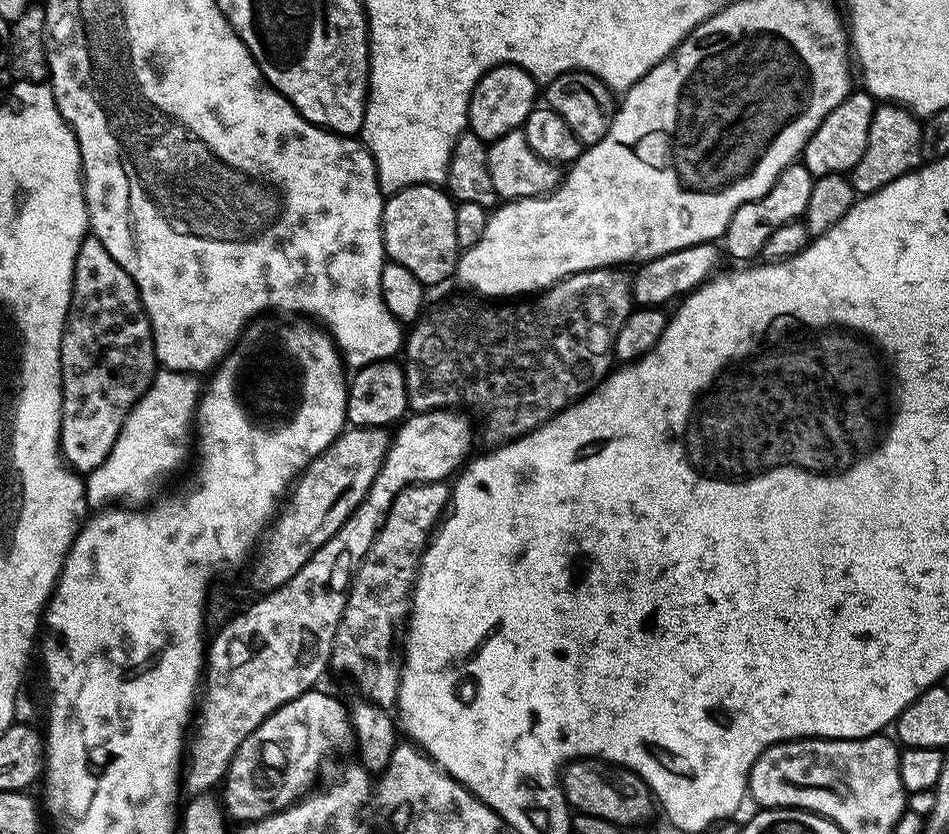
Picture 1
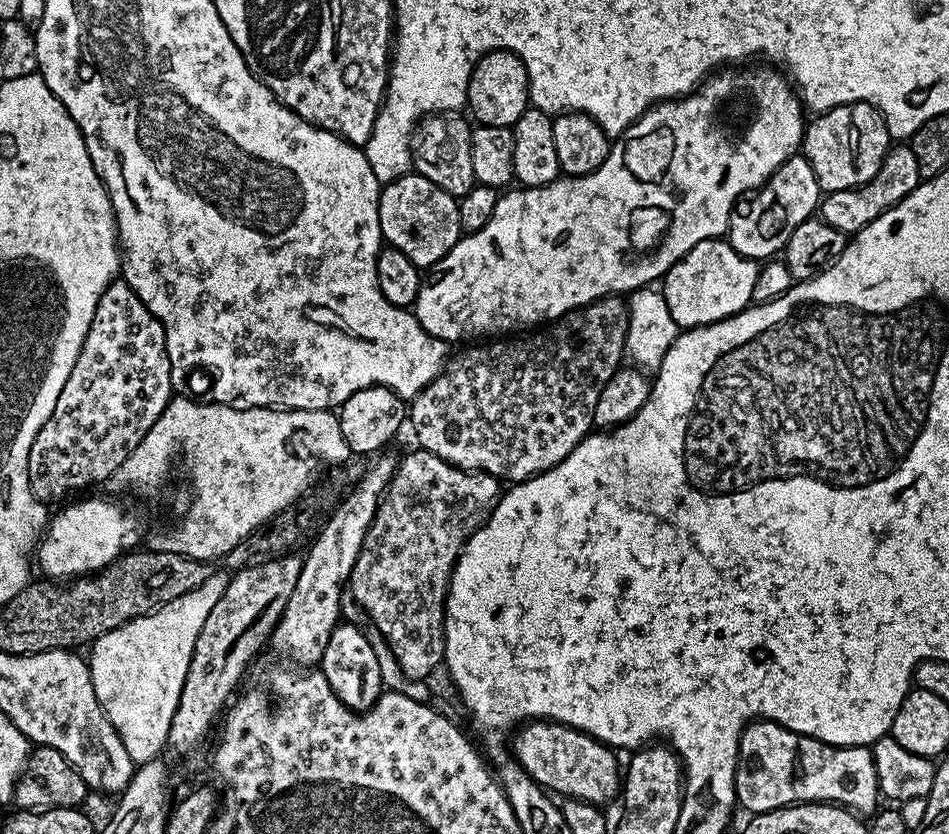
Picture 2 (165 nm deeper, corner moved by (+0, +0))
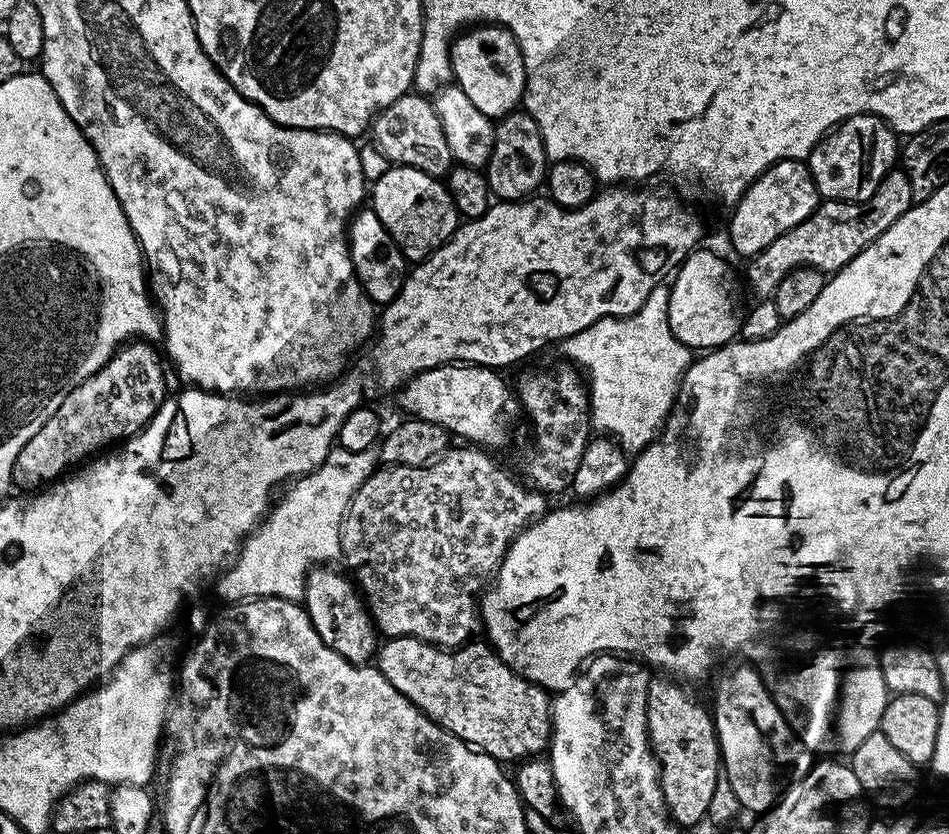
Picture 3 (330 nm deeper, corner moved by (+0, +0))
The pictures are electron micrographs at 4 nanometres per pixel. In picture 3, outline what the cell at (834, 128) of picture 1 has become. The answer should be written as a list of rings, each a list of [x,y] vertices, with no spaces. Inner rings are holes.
[[[860,112],[846,118],[819,140],[806,161],[814,178],[817,193],[824,200],[845,200],[851,204],[866,204],[878,190],[882,178],[893,171],[898,160],[897,133],[881,116]]]

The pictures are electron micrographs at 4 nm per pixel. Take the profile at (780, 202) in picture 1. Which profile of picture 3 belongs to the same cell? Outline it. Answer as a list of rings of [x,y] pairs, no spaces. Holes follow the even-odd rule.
[[[780,160],[767,168],[731,209],[728,240],[733,250],[743,258],[756,256],[763,248],[770,246],[774,238],[786,234],[786,230],[805,220],[817,203],[818,193],[807,163],[802,160]]]

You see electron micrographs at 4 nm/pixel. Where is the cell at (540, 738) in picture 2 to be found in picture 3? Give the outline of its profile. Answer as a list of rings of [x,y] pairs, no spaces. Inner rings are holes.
[[[394,636],[379,645],[374,660],[394,690],[402,693],[435,724],[442,725],[447,732],[453,732],[465,744],[471,744],[473,748],[501,762],[520,762],[525,758],[539,757],[552,739],[552,700],[549,693],[502,662],[491,644],[476,643],[469,642],[449,650],[443,646],[427,644],[413,636]]]

